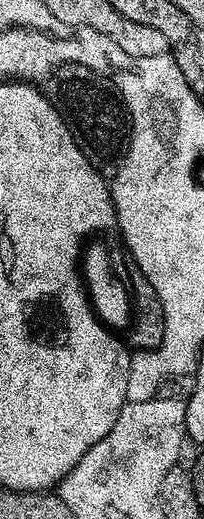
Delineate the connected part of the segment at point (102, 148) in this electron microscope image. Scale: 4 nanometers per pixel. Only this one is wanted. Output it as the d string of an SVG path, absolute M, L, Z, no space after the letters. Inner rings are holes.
M67 62L48 75L46 93L66 128L70 128L74 144L82 148L82 156L86 156L100 174L115 175L126 156L130 123L120 91L98 72L82 64Z

